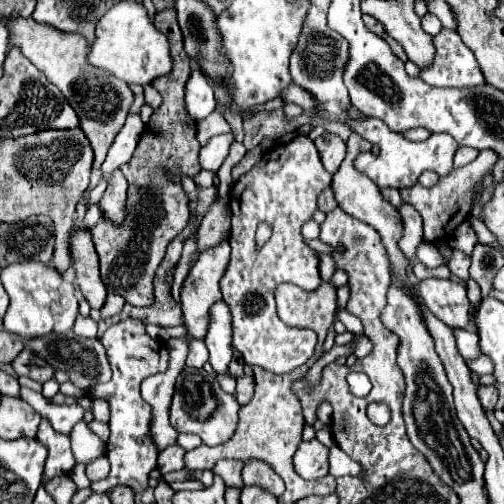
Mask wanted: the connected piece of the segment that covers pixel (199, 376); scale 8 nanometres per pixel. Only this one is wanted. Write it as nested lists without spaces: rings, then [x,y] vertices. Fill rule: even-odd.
[[[186,366],[176,382],[176,392],[170,406],[170,424],[178,432],[198,434],[206,446],[218,446],[232,438],[232,432],[236,430],[238,424],[238,410],[240,404],[236,396],[222,392],[212,374]]]

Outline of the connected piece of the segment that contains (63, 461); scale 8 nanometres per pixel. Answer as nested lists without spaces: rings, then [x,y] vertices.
[[[42,420],[38,428],[38,442],[42,442],[48,448],[48,460],[46,460],[46,470],[44,470],[44,482],[70,474],[74,468],[74,456],[70,450],[70,438],[66,434],[60,434],[52,428],[50,420]]]

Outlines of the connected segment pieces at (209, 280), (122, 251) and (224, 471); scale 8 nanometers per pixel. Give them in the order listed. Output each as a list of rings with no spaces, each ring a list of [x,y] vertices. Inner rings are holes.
[[[222,242],[214,248],[210,248],[208,252],[202,252],[200,258],[196,260],[196,264],[192,266],[190,270],[190,278],[184,280],[184,286],[182,286],[182,314],[186,318],[186,328],[188,332],[194,336],[194,338],[200,338],[204,340],[206,336],[206,328],[208,328],[208,308],[222,298],[220,294],[220,278],[226,270],[226,264],[228,264],[228,258],[230,258],[230,244],[228,242]]]
[[[170,8],[158,12],[154,24],[168,36],[172,72],[152,82],[162,96],[162,104],[154,110],[148,126],[144,128],[134,156],[120,168],[128,180],[128,216],[124,218],[124,224],[112,224],[112,220],[104,220],[102,216],[92,230],[94,246],[100,258],[102,282],[110,292],[120,294],[132,306],[152,304],[154,272],[164,258],[168,242],[182,232],[190,218],[188,194],[182,188],[182,176],[194,178],[202,170],[198,162],[200,144],[196,140],[196,124],[184,110],[184,86],[190,76],[190,58],[184,52],[184,38],[176,20],[176,10]],[[164,172],[172,172],[176,180],[168,180]]]
[[[222,459],[216,462],[216,466],[212,468],[212,472],[220,474],[224,478],[226,486],[238,486],[238,488],[242,488],[242,476],[240,476],[242,468],[244,468],[244,464],[240,460]]]

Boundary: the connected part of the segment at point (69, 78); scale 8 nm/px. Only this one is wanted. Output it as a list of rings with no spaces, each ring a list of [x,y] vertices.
[[[6,18],[4,20],[10,40],[8,48],[20,48],[20,52],[40,70],[44,76],[66,96],[70,106],[76,110],[80,118],[80,128],[84,130],[86,138],[92,144],[94,150],[94,168],[98,168],[110,144],[114,142],[116,134],[124,126],[124,120],[128,116],[130,104],[134,100],[132,90],[128,88],[126,82],[118,80],[106,70],[92,68],[86,62],[88,54],[88,42],[80,34],[68,34],[58,28],[50,28],[48,24],[40,24],[34,18]]]

